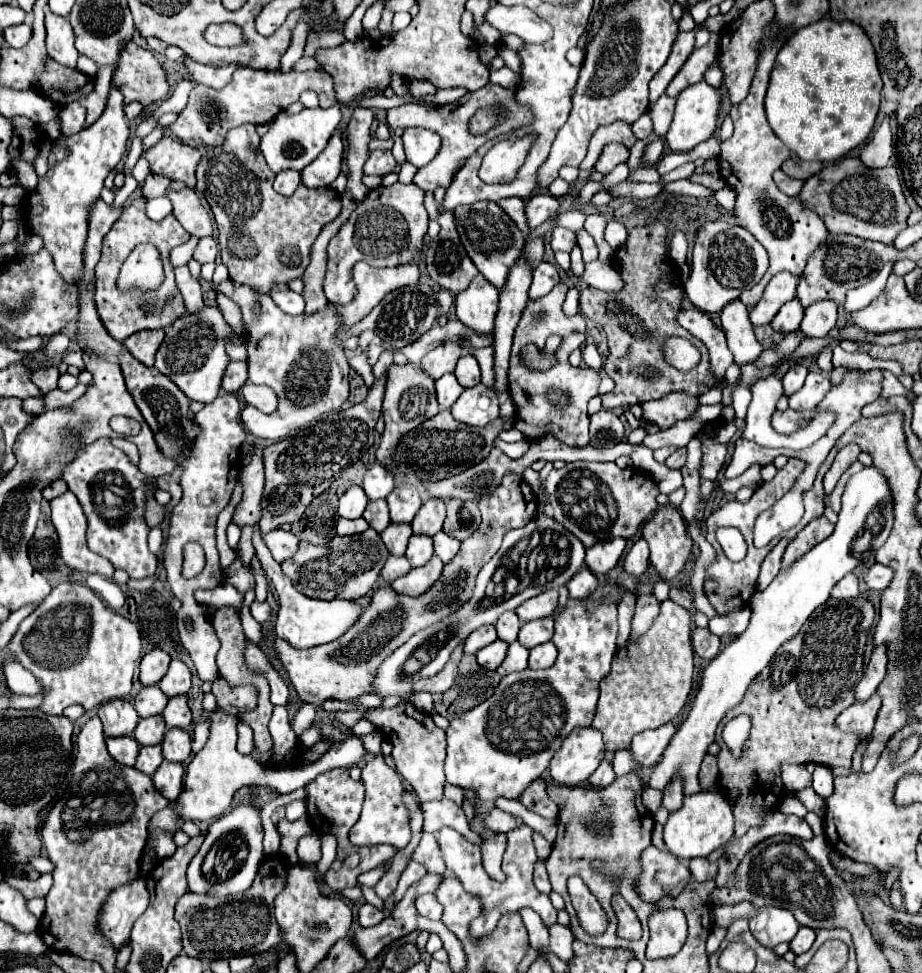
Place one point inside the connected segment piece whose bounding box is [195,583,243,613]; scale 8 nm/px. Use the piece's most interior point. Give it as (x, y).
(224, 594)

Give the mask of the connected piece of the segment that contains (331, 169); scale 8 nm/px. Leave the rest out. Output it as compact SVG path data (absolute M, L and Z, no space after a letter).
M335 133L331 135L327 147L323 149L323 155L311 163L311 167L305 167L301 171L301 181L303 185L317 189L317 187L329 187L335 177L339 175L341 169L341 159L343 159L343 141L341 135Z

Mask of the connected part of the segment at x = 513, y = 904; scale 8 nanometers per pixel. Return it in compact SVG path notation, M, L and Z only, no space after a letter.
M523 825L523 827L517 827L513 829L513 859L511 859L511 879L507 879L505 883L497 883L493 881L485 869L483 869L483 863L481 863L481 849L473 843L469 843L463 835L459 835L457 831L449 829L449 827L443 827L439 833L437 833L437 843L441 855L443 855L443 861L447 865L449 871L453 871L457 875L457 879L463 883L463 887L469 891L469 893L475 893L481 897L483 901L483 913L476 919L471 921L469 925L469 935L475 943L481 943L483 937L489 937L495 927L497 927L497 921L501 917L503 911L519 911L521 907L531 907L533 911L537 911L541 915L541 919L545 921L545 925L553 925L557 921L557 911L555 907L551 905L549 897L539 893L533 885L533 867L537 863L537 855L535 855L535 845L533 845L533 829Z

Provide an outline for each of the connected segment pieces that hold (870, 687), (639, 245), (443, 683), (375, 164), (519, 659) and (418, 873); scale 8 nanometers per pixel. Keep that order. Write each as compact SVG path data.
M875 647L871 661L865 669L865 675L855 687L855 699L859 701L869 699L877 691L879 683L885 679L885 673L887 673L887 647Z
M671 199L665 209L659 213L659 219L635 227L629 231L629 237L623 247L613 255L617 271L625 283L619 293L605 293L595 287L581 289L579 309L591 321L597 321L607 333L609 355L603 363L607 375L615 381L615 389L607 395L601 395L603 407L623 407L645 403L649 399L659 399L671 391L685 391L693 397L699 397L720 382L711 375L709 355L705 345L689 335L683 327L675 327L677 337L689 339L701 351L701 363L691 371L679 371L665 363L661 345L669 337L669 323L675 323L681 311L683 285L675 267L669 263L669 233L671 233L671 209L677 207L679 199Z
M459 645L459 647L455 649L453 657L451 657L451 659L447 661L447 665L443 667L443 671L439 671L435 677L419 679L419 683L415 683L414 685L414 690L426 691L431 694L444 693L447 691L451 685L453 685L455 677L457 677L457 665L459 665L459 661L461 661L461 655L463 655L463 651L461 651L461 645Z
M377 149L369 155L369 159L365 163L365 173L367 175L387 175L391 171L395 171L395 159L393 159L389 149L387 151Z
M519 641L511 643L511 645L509 645L509 653L507 653L505 661L497 667L497 673L499 673L501 677L505 677L507 673L527 669L527 657L529 657L529 649L525 649Z
M411 859L409 865L403 869L401 879L399 879L399 885L397 885L397 889L395 889L395 897L397 897L397 901L401 901L403 895L405 895L405 891L407 891L415 881L419 881L425 873L427 873L427 869L425 869L421 863L417 863L417 861Z

